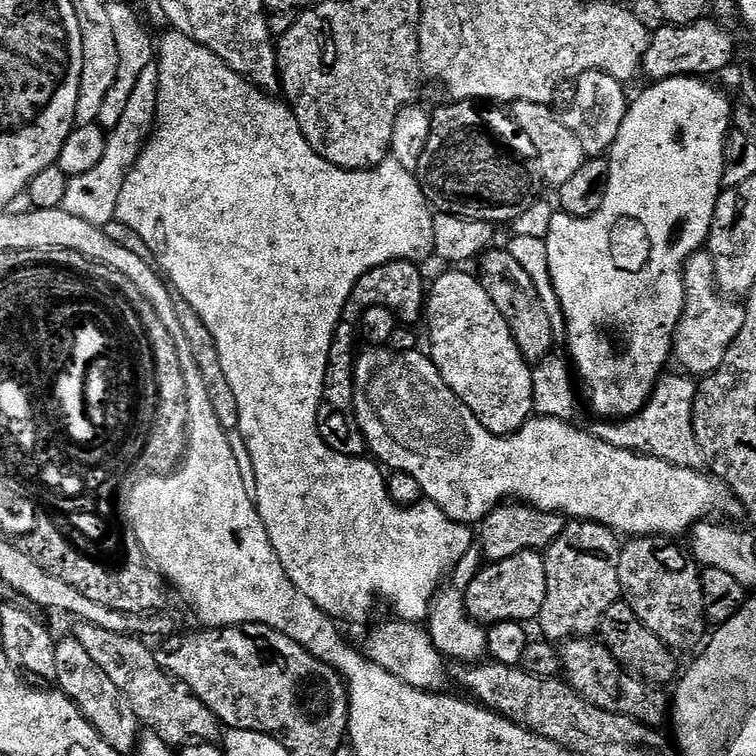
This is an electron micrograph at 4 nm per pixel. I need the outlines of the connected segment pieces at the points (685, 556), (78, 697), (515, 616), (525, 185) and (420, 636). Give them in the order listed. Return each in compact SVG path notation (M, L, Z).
M637 536L629 539L627 543L620 550L620 595L623 603L628 604L630 610L634 610L636 617L658 638L662 638L662 642L669 648L681 650L680 648L697 647L696 649L699 649L705 639L706 621L700 585L701 569L695 559L685 549L684 553L676 545L679 543L675 539L667 536Z
M68 634L65 640L57 639L55 645L57 660L55 683L59 691L76 703L78 710L92 723L94 730L98 730L101 738L110 742L114 750L121 754L135 753L142 735L142 725L134 710L128 705L127 698L120 693L118 686L114 686L114 682L110 682L110 678L106 678L106 674L102 674L102 666L98 666L98 662L94 662L94 658L86 654L82 642L78 642L75 635Z
M523 552L522 554L514 554L512 558L485 563L474 580L470 582L468 588L463 591L463 594L465 610L479 624L491 626L501 624L507 620L517 622L535 621L542 610L542 602L546 602L546 566L544 565L544 557L538 552Z
M448 102L448 105L446 105L445 108L440 108L437 112L433 111L431 113L432 125L430 126L430 138L426 142L426 150L420 159L418 184L425 193L430 194L431 203L435 205L441 213L459 216L460 218L466 220L489 220L491 222L507 220L507 222L512 222L517 216L524 214L526 210L529 210L530 206L534 206L536 200L538 199L538 193L536 193L535 186L532 185L532 176L528 173L527 166L524 165L518 157L511 156L511 154L508 153L507 150L504 149L503 146L500 145L490 133L488 133L488 128L484 125L484 120L480 117L480 112L476 108L479 107L472 102Z
M395 619L378 627L368 642L366 655L376 665L382 666L390 674L394 674L407 685L415 689L422 689L423 692L441 693L448 682L446 672L447 661L443 653L437 650L433 644L432 636L427 629L413 621Z

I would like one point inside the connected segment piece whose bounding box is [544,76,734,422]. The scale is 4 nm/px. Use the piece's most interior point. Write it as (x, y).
(618, 273)

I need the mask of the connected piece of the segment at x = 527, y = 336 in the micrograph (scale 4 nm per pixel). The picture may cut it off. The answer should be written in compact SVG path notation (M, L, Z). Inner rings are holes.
M493 247L485 251L479 257L480 280L482 290L492 300L492 308L500 311L499 319L508 325L510 334L529 365L535 366L540 360L553 355L554 345L557 343L554 338L554 330L550 326L550 314L542 310L542 298L538 298L538 290L534 282L530 282L530 274L518 266L514 254L510 254L503 247Z

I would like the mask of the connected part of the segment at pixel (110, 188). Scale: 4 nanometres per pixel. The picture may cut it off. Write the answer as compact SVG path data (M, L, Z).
M152 61L142 70L132 94L126 103L123 115L118 124L109 129L102 160L90 172L71 177L67 184L63 209L92 225L104 227L114 220L117 212L118 195L128 171L136 164L145 143L154 130L157 110L158 66Z

